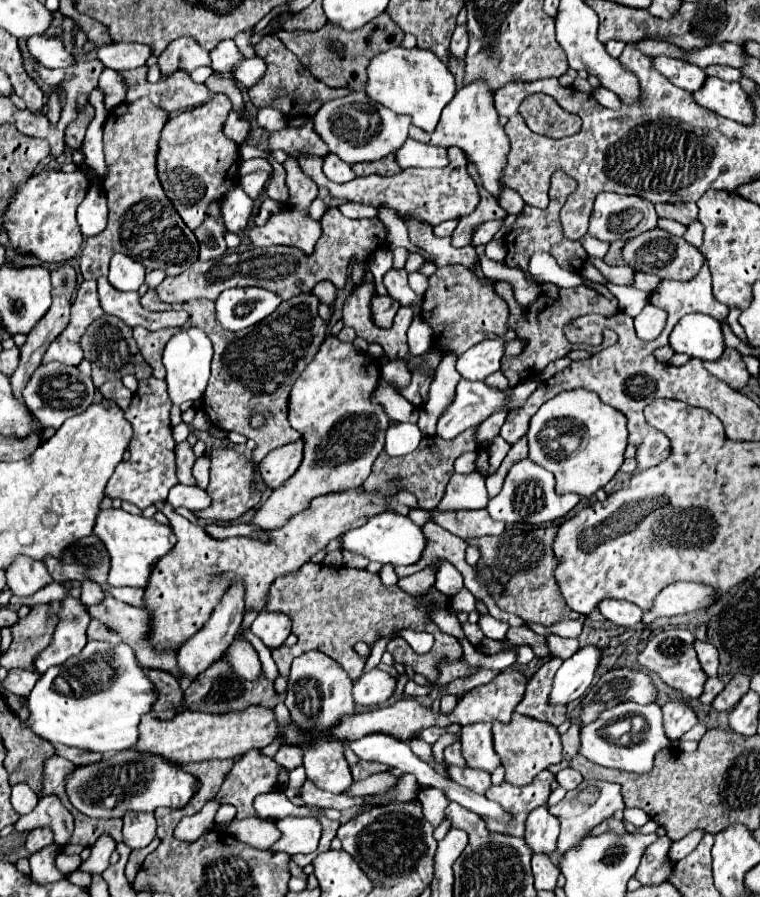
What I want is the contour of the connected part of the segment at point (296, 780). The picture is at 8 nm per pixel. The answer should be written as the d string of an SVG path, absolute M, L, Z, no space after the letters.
M299 766L299 768L295 768L295 770L289 772L289 786L287 786L285 794L287 794L295 804L303 804L303 800L297 798L297 792L299 792L299 788L303 786L305 778L307 778L307 776L305 776L305 768L303 768L303 766Z

